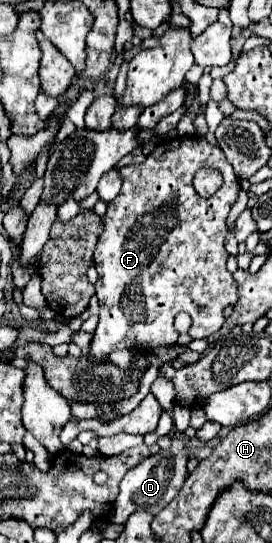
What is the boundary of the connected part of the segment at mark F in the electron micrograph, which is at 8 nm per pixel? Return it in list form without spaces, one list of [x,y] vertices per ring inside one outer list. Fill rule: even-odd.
[[[174,137],[174,139],[164,139],[160,141],[154,151],[146,157],[144,163],[140,165],[128,165],[128,167],[120,167],[120,177],[122,177],[122,189],[120,189],[120,195],[108,203],[108,211],[106,215],[102,217],[104,221],[104,227],[102,227],[102,235],[98,237],[98,243],[96,243],[96,249],[94,249],[94,261],[96,261],[96,269],[98,269],[98,281],[96,281],[96,295],[98,295],[98,301],[100,301],[100,321],[98,321],[98,327],[94,331],[94,337],[92,337],[92,343],[90,343],[90,353],[88,357],[94,359],[94,361],[108,361],[108,355],[112,351],[118,351],[118,349],[144,349],[144,351],[152,351],[152,349],[158,349],[158,347],[170,347],[170,345],[176,345],[176,339],[178,339],[178,331],[174,329],[174,317],[180,313],[180,311],[186,311],[190,317],[192,317],[192,327],[190,327],[190,337],[192,339],[204,339],[204,337],[210,337],[212,333],[216,333],[222,323],[224,323],[224,309],[228,305],[234,305],[236,303],[236,281],[232,277],[232,273],[226,269],[226,259],[228,259],[228,251],[224,249],[224,239],[226,239],[226,233],[228,233],[228,227],[226,227],[226,219],[228,219],[228,213],[230,213],[230,207],[232,203],[236,201],[236,193],[240,189],[240,181],[238,177],[234,175],[234,169],[232,165],[228,165],[228,159],[224,157],[224,153],[218,149],[218,147],[212,147],[206,139],[202,137]],[[202,167],[214,167],[216,171],[220,171],[222,175],[222,187],[212,195],[212,197],[200,197],[192,185],[192,177],[196,175],[198,169]]]

